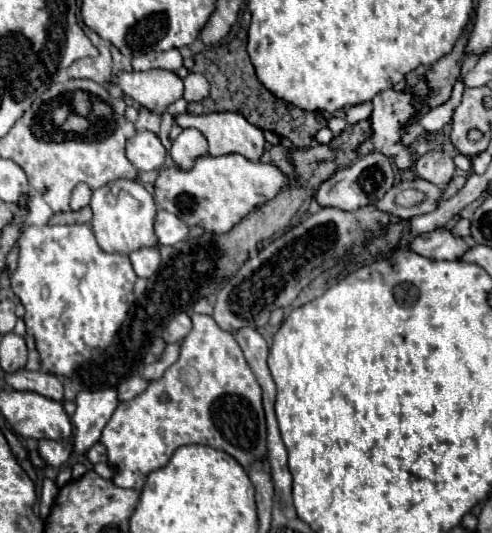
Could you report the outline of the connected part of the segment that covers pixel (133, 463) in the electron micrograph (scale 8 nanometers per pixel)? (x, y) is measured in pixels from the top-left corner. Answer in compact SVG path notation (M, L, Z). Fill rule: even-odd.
M192 315L192 331L184 337L180 357L174 365L166 369L166 373L152 381L148 389L134 397L132 401L124 401L114 411L112 419L106 423L100 443L106 445L108 465L114 469L114 485L122 489L142 491L146 477L152 471L162 469L172 453L182 445L208 445L232 455L244 469L248 469L256 459L266 457L266 421L262 409L262 389L250 371L240 345L236 343L232 333L222 331L210 315ZM168 393L170 401L162 403L160 395Z

